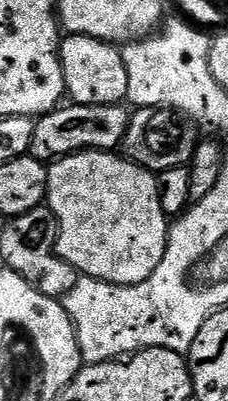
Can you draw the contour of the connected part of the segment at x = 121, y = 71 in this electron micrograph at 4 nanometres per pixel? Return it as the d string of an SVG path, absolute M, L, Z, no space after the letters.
M67 35L59 47L59 57L66 94L71 103L113 105L126 100L129 77L125 73L123 53L118 46L88 35Z

